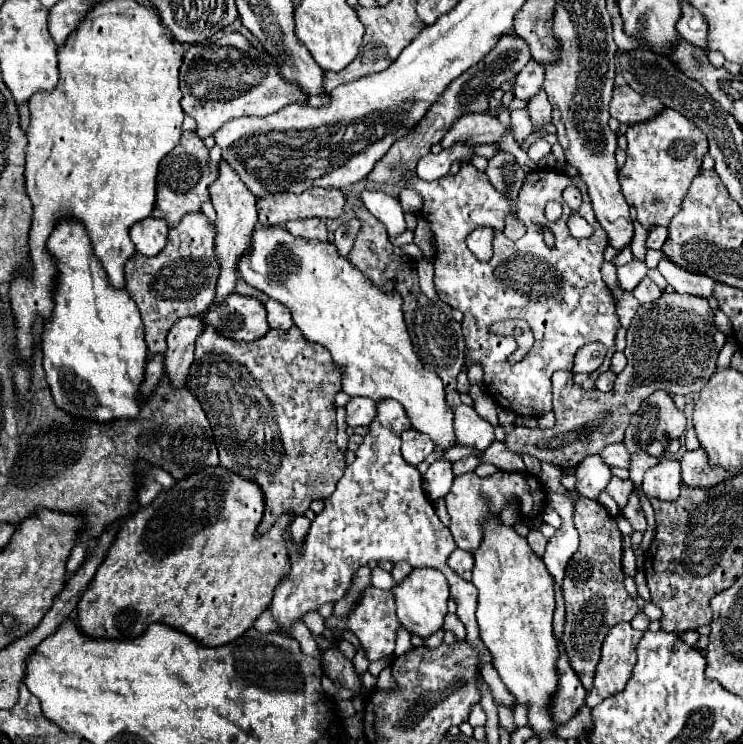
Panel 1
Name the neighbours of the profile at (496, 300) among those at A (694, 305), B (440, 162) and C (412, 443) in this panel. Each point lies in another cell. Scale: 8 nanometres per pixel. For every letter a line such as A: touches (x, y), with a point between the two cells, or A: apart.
A: touches (551, 385)
B: touches (430, 181)
C: apart

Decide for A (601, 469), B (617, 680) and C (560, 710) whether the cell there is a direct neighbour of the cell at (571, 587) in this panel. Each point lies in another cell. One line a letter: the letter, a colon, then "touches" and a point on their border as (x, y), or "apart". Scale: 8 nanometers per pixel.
A: touches (586, 496)
B: touches (600, 651)
C: touches (574, 669)

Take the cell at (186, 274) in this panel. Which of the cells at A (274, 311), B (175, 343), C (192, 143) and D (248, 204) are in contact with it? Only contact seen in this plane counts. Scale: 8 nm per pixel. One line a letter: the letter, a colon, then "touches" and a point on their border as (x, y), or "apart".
A: apart
B: touches (172, 326)
C: touches (185, 215)
D: touches (218, 265)

